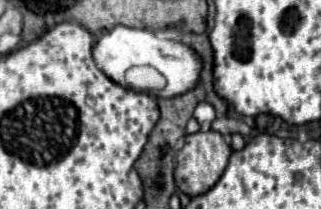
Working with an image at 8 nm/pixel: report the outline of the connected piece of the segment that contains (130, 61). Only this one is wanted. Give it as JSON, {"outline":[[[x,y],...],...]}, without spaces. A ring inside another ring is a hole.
{"outline":[[[114,26],[110,32],[100,34],[100,38],[96,40],[96,44],[92,48],[92,58],[94,58],[96,66],[108,78],[112,78],[114,82],[120,82],[122,86],[126,86],[124,74],[132,66],[144,66],[146,64],[146,66],[156,68],[166,78],[166,88],[158,90],[156,96],[164,96],[164,98],[184,94],[192,86],[196,86],[198,74],[202,68],[198,54],[192,48],[188,48],[186,44],[182,44],[178,40],[170,40],[170,38],[166,38],[154,30],[138,30],[138,28],[126,28],[126,26]]]}

